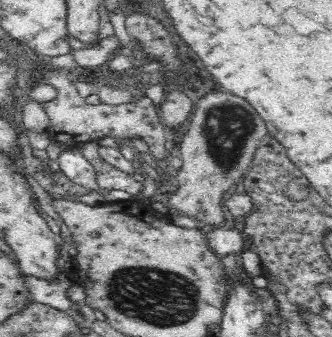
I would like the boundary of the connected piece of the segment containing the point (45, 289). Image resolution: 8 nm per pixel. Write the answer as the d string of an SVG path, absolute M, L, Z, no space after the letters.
M60 275L56 285L40 281L40 279L30 279L30 277L26 279L26 283L30 283L30 287L34 289L34 303L48 305L60 311L68 311L72 307L72 301L66 299L66 289L70 287L70 281L66 275Z

